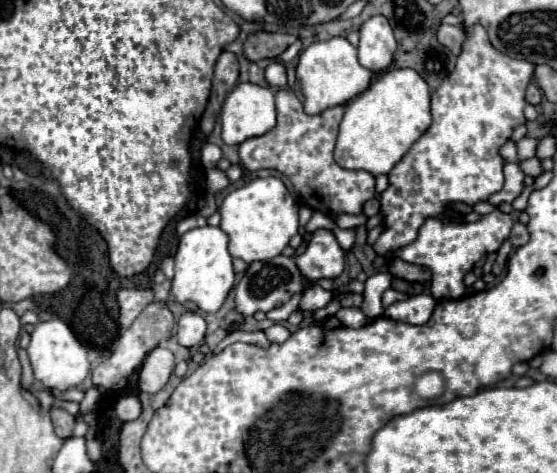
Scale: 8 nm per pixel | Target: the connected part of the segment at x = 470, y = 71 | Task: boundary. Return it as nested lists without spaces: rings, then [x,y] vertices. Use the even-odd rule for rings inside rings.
[[[481,24],[475,30],[467,32],[467,40],[457,58],[455,72],[443,80],[443,84],[431,94],[431,114],[433,124],[427,132],[411,146],[403,160],[389,172],[389,186],[379,196],[381,216],[385,230],[373,244],[373,250],[379,256],[389,256],[391,252],[411,244],[419,236],[419,228],[427,218],[447,218],[447,210],[455,202],[477,204],[489,200],[491,194],[503,188],[503,166],[505,160],[499,154],[499,148],[511,138],[513,130],[519,124],[525,124],[525,88],[533,78],[533,64],[525,60],[509,58],[507,54],[495,50],[487,38],[487,32]]]

